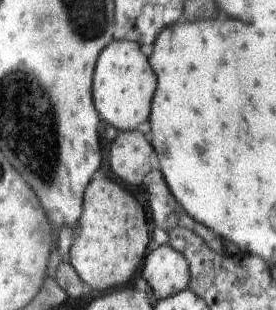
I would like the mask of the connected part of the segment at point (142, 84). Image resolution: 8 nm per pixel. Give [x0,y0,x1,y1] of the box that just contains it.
[93,40,157,129]

